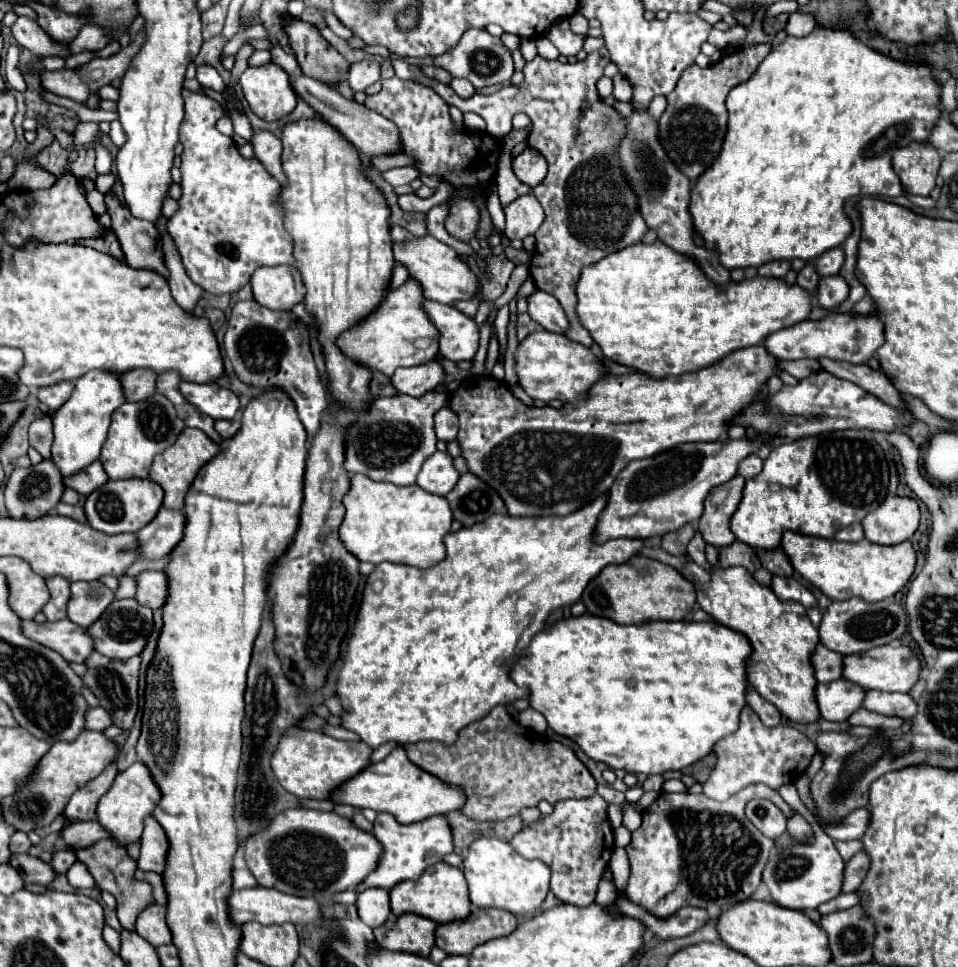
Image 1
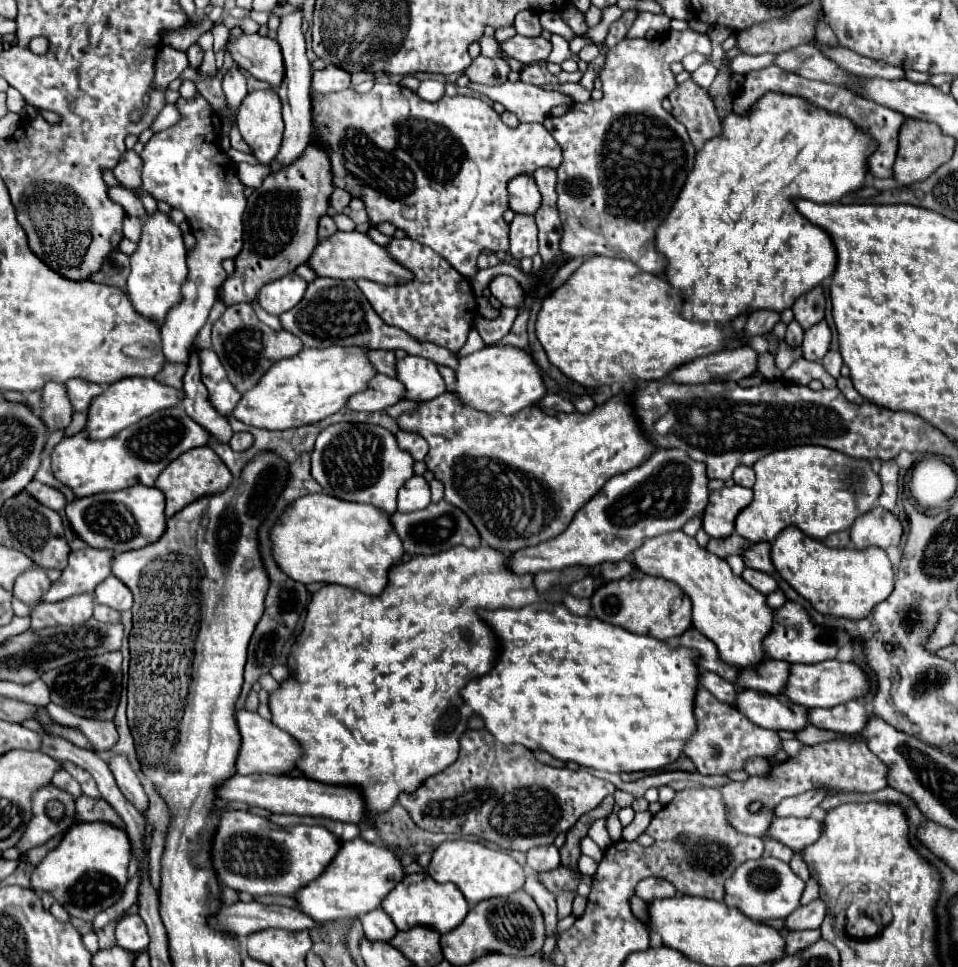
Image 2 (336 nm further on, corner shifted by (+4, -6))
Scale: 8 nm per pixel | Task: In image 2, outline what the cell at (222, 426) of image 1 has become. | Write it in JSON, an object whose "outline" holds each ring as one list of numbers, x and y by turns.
{"outline":[[234,433,234,437,230,439,230,447,234,451,246,451,250,449,254,443,254,437,250,433]]}

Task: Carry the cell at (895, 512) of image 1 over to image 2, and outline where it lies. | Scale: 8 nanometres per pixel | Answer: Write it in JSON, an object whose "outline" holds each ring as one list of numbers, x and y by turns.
{"outline":[[874,507,866,515,860,515,850,529,850,539,856,549,868,547,886,549,890,545,898,545,900,537,902,537,900,521,896,521,894,515,882,507]]}

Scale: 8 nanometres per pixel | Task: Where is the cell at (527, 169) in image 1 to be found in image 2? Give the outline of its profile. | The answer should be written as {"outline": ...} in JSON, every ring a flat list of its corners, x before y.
{"outline":[[518,175,508,183,510,209,522,215,534,215,542,203,540,191,530,175]]}

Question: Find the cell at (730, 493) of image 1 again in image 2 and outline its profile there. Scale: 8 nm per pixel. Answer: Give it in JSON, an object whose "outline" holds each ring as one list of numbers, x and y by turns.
{"outline":[[740,485,712,491,710,503,702,515,704,531,716,539,732,535,736,515,750,503,752,503,752,489,744,489]]}

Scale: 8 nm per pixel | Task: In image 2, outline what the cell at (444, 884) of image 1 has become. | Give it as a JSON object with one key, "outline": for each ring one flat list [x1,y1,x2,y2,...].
{"outline":[[426,873,422,877,404,877,382,901,382,909,390,915,390,919,394,921,394,925,400,931,406,931,410,927,418,927,418,925,426,925,426,927,434,927,440,933,452,931,454,927,458,927,458,923,462,923,462,919,468,915,470,907,466,903,466,899,462,899,462,893,458,891,458,887,454,887,454,883,434,883]]}

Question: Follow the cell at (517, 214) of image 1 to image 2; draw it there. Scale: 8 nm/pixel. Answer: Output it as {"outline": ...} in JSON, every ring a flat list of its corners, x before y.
{"outline":[[516,215,510,223,510,255,514,259,534,257,538,253,536,221,530,215]]}

